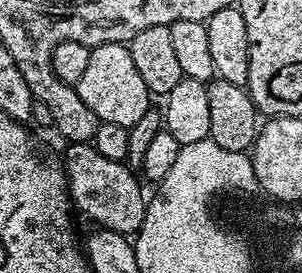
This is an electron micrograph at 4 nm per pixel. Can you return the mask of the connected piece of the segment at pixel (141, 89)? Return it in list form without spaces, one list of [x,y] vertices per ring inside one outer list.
[[[102,42],[98,48],[90,47],[83,78],[79,78],[75,87],[79,98],[87,102],[91,110],[95,110],[98,121],[102,124],[115,122],[115,126],[129,129],[151,108],[151,94],[131,59],[128,47],[123,44]]]

